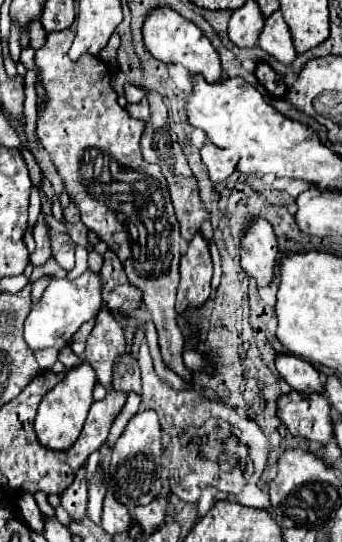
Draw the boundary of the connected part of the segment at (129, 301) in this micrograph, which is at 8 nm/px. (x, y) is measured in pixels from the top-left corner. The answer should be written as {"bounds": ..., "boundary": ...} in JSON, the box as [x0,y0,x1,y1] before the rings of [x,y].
{"bounds":[100,251,140,313],"boundary":[[[112,251],[104,253],[104,265],[100,271],[102,297],[106,307],[116,313],[134,313],[140,307],[140,291],[136,291],[122,269],[122,263]]]}

